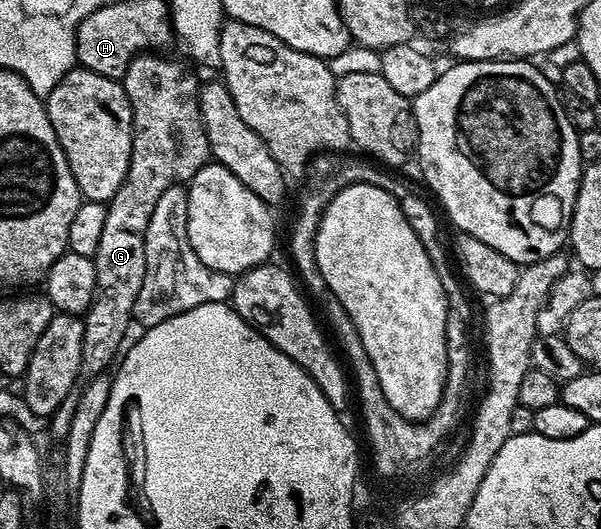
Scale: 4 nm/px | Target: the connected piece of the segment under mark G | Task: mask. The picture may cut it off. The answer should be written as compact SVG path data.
M145 52L136 55L128 65L122 79L124 91L132 105L132 151L130 152L130 168L126 172L126 180L122 180L122 188L107 203L106 225L102 227L102 240L98 244L98 252L94 259L96 264L96 293L92 303L83 315L84 335L82 336L82 360L80 371L76 377L76 386L90 384L99 374L105 373L112 361L117 361L121 353L126 328L133 325L134 300L138 292L142 292L142 280L146 276L146 228L150 224L150 216L154 216L162 192L166 188L187 184L192 181L202 167L210 161L210 151L206 140L206 128L202 124L200 111L201 79L187 74L180 62L172 58L160 58L159 53Z

